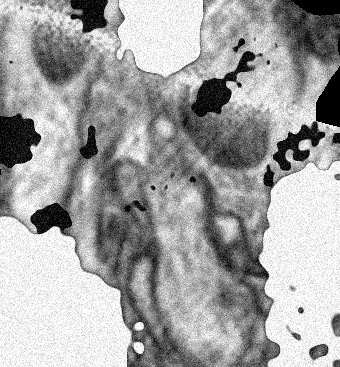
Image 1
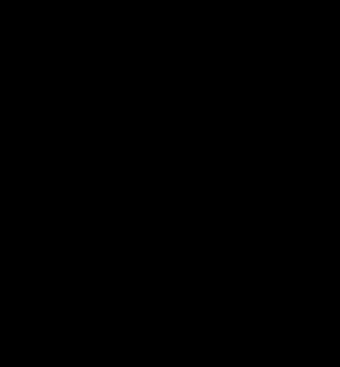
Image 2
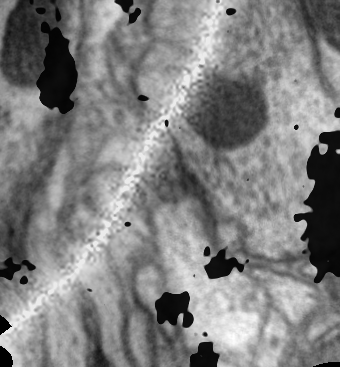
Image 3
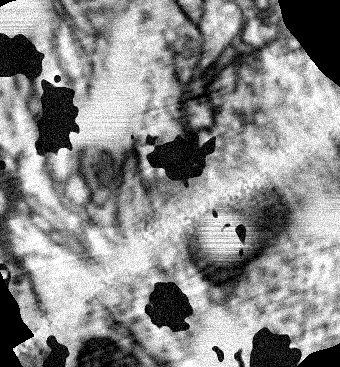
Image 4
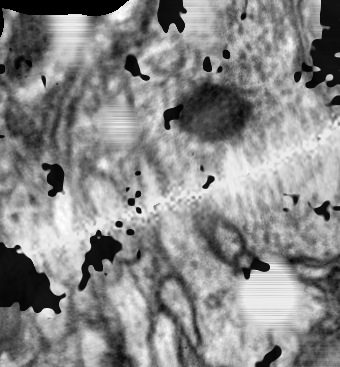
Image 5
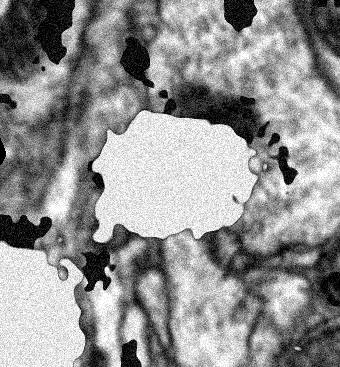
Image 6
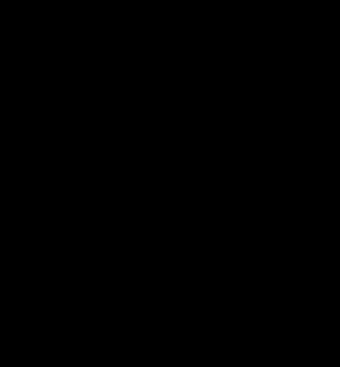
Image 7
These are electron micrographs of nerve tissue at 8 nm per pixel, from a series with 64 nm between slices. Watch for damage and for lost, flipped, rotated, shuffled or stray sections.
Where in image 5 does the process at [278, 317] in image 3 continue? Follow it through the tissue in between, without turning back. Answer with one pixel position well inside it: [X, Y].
[287, 346]

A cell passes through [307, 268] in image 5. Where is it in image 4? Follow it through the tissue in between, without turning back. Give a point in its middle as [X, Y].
[259, 34]

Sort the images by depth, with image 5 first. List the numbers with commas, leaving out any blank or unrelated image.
5, 6, 3, 4, 1

